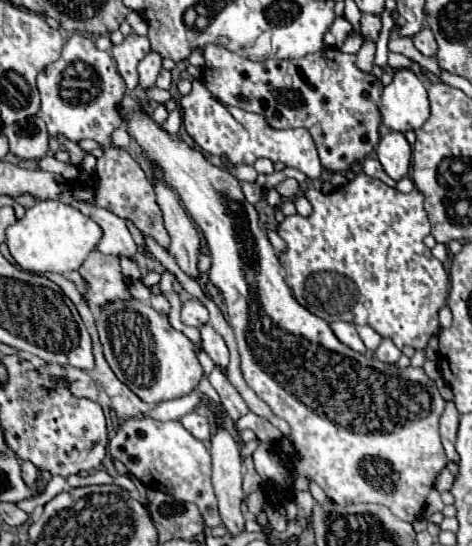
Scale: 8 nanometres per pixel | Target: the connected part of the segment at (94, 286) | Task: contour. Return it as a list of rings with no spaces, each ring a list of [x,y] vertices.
[[[93,250],[79,272],[89,282],[87,294],[91,304],[103,306],[111,300],[131,298],[131,294],[127,292],[127,282],[119,268],[119,260],[115,256],[105,256],[99,250]]]

